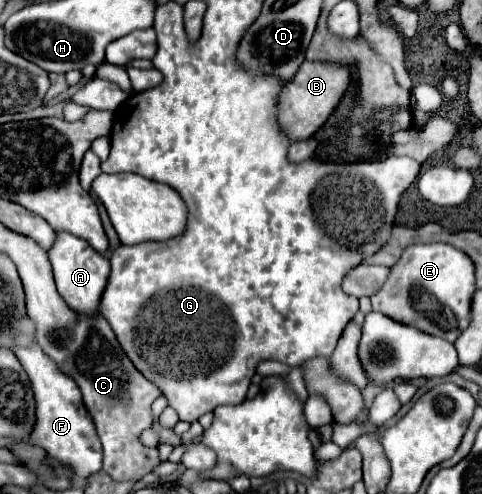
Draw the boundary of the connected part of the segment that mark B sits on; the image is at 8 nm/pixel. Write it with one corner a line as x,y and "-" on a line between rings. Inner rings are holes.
304,60
298,74
282,88
280,94
280,126
292,140
310,138
336,110
350,84
350,68
336,62
310,62

